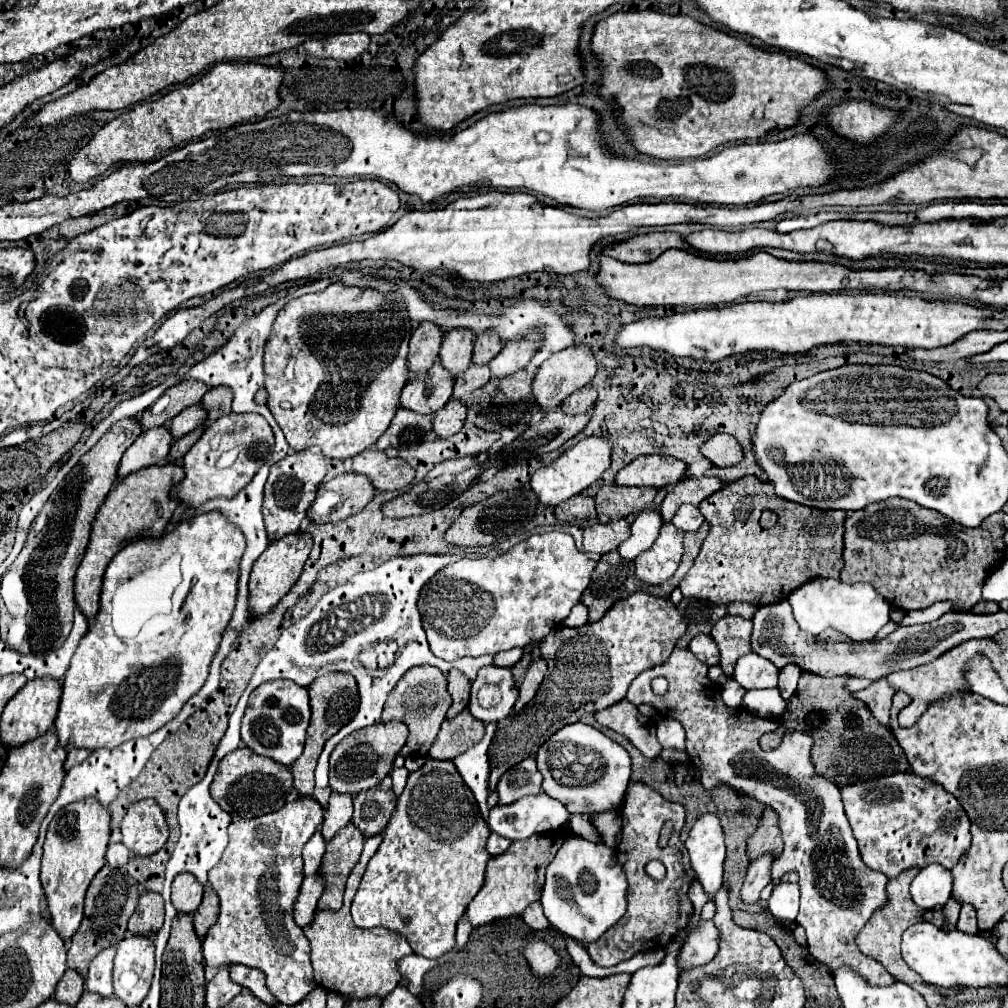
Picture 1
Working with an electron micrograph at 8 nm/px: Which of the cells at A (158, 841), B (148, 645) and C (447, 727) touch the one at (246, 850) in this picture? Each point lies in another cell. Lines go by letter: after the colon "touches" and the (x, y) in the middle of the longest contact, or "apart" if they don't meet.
A: apart
B: apart
C: apart

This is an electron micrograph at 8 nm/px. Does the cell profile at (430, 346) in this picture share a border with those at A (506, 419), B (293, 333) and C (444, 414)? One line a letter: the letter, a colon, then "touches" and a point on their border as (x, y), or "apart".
A: apart
B: touches (408, 352)
C: apart

